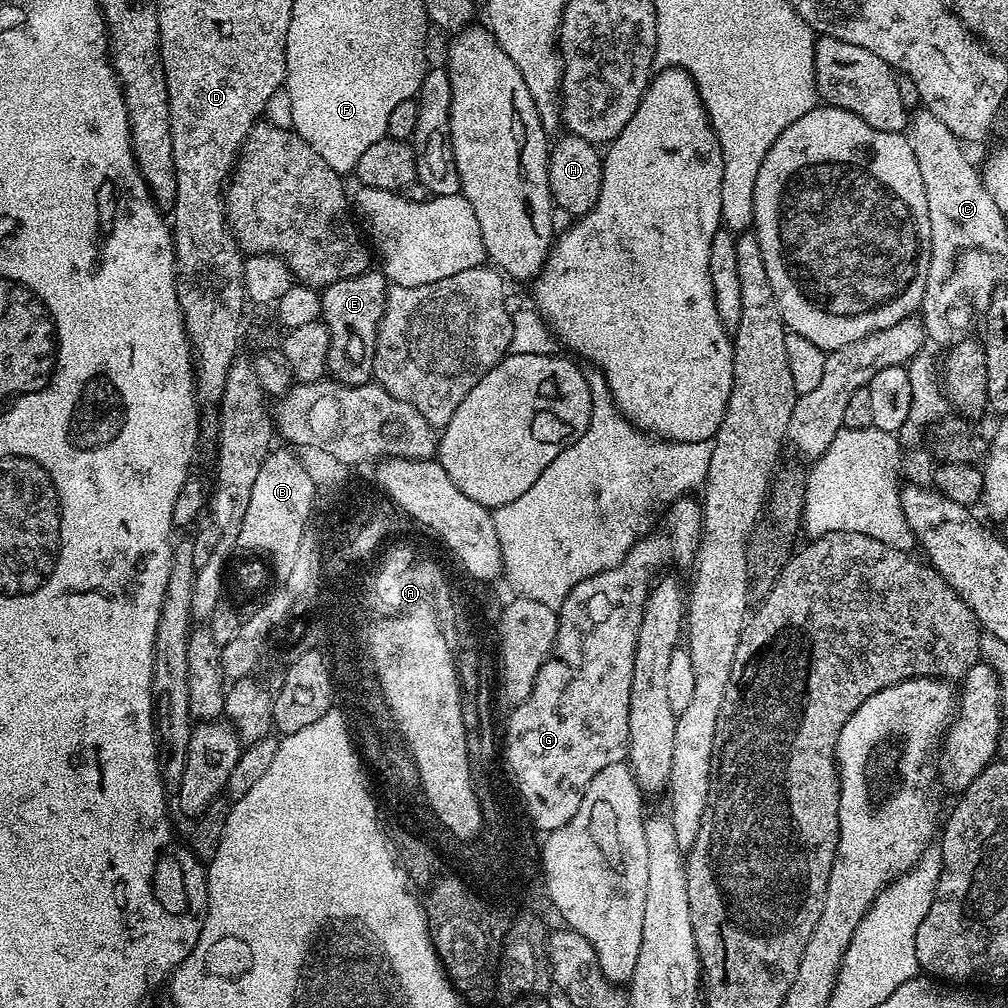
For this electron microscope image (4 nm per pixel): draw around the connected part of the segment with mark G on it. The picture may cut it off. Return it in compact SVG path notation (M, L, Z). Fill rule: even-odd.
M685 494L667 507L668 528L641 535L634 547L618 566L602 570L574 586L566 594L566 602L558 610L556 641L548 661L534 678L534 690L526 702L515 705L508 716L508 725L502 734L502 758L512 764L520 788L528 798L532 816L544 828L558 830L578 814L586 786L594 782L598 770L625 763L628 759L630 738L630 678L634 674L634 654L638 646L638 630L642 626L644 603L652 590L656 568L671 564L691 565L700 549L704 530L704 514L699 499L691 500Z

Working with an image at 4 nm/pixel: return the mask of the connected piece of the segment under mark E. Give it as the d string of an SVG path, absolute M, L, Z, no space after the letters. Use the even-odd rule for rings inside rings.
M369 270L361 276L342 278L320 292L320 319L330 334L327 375L336 383L362 386L373 379L374 350L389 287L383 271Z

